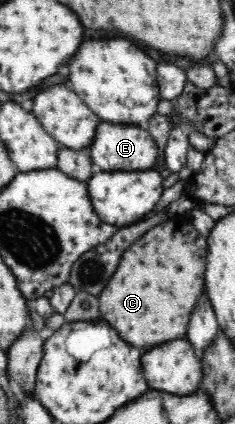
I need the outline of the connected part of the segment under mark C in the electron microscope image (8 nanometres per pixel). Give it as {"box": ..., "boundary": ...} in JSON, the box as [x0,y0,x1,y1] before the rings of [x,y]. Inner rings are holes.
{"box":[100,220,207,350],"boundary":[[[167,220],[153,226],[139,238],[136,246],[128,250],[128,254],[122,256],[116,274],[108,282],[106,290],[100,292],[100,318],[106,320],[120,334],[120,338],[124,338],[124,342],[142,350],[152,350],[164,342],[186,338],[190,316],[204,292],[207,255],[207,237],[194,225]]]}

